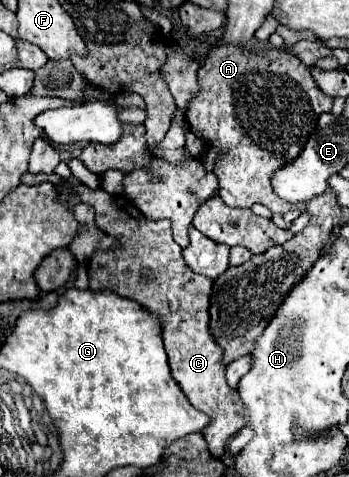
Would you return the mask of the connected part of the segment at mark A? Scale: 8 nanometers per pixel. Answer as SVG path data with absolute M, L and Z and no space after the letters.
M221 45L207 55L197 73L197 81L199 93L189 101L185 119L191 131L205 143L205 147L213 147L219 151L213 167L213 173L219 179L219 197L229 207L253 207L255 203L261 203L273 213L287 213L289 209L293 209L293 203L275 195L271 175L299 157L309 135L315 131L319 115L331 113L333 105L333 99L319 91L311 75L311 67L303 65L285 49L243 51L235 45Z

